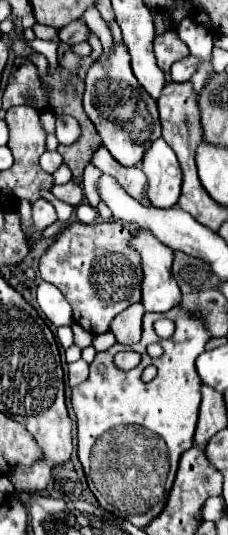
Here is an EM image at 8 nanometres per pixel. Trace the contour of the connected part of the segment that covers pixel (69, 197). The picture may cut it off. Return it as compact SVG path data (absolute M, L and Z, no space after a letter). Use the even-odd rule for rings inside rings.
M73 180L67 182L67 184L63 184L63 186L53 186L51 192L53 192L55 198L59 198L59 200L71 204L71 206L79 206L81 200L83 200L81 186L77 182L73 182Z

